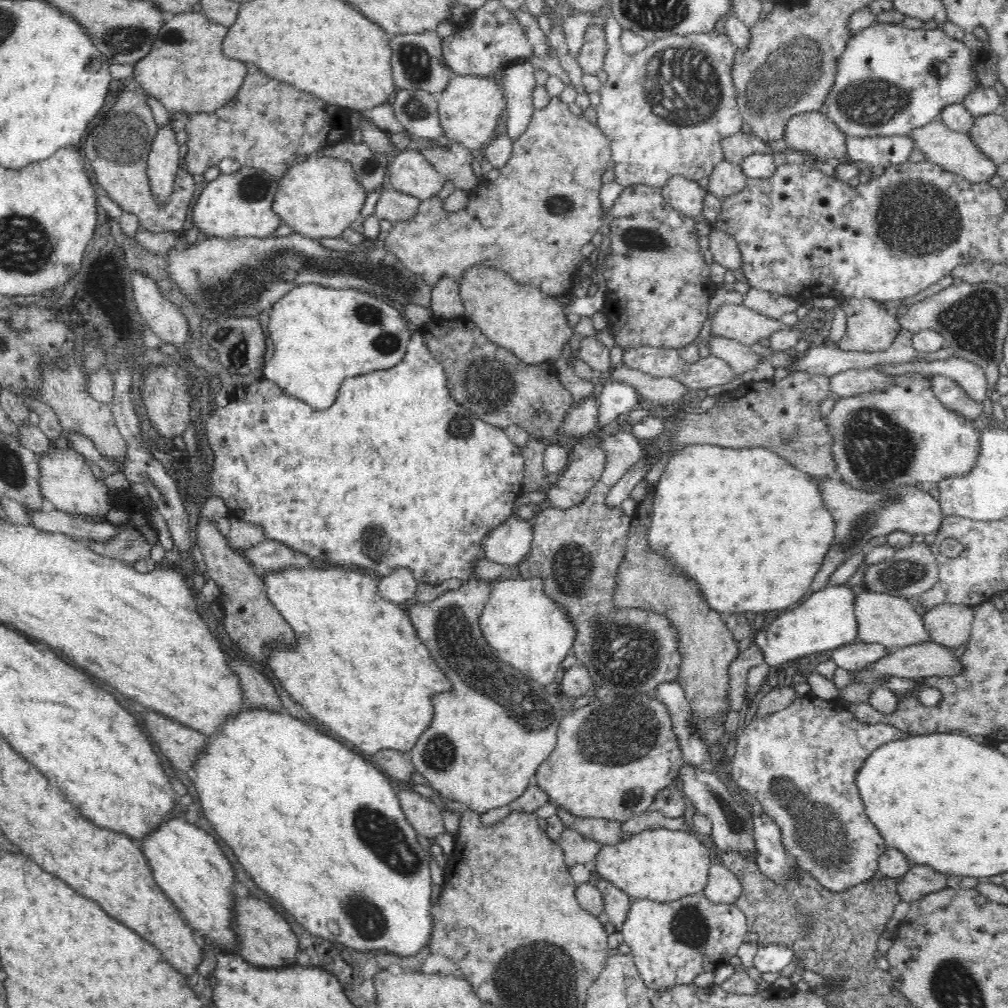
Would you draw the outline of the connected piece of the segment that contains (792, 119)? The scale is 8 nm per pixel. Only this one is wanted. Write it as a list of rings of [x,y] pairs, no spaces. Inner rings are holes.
[[[817,110],[791,115],[783,128],[789,150],[808,151],[823,158],[846,160],[844,140],[847,135]]]

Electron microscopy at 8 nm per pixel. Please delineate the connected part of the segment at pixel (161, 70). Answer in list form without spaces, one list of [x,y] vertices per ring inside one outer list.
[[[190,10],[168,16],[151,43],[150,50],[133,65],[131,76],[137,90],[158,100],[172,113],[210,113],[224,106],[238,92],[238,86],[242,86],[242,78],[246,78],[244,61],[228,58],[222,53],[222,40],[226,32],[226,27],[214,23],[202,12]]]

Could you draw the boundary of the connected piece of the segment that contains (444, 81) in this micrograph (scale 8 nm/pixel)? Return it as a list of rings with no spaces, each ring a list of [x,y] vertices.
[[[434,30],[420,32],[420,34],[398,34],[390,36],[392,47],[392,75],[397,88],[404,90],[425,90],[437,96],[446,90],[450,78],[455,74],[442,62],[442,41]]]

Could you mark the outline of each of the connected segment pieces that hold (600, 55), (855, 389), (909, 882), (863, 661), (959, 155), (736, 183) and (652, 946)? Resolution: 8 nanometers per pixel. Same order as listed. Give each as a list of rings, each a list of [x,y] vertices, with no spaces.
[[[599,29],[598,32],[585,33],[583,38],[584,42],[576,60],[583,74],[598,74],[603,70],[604,58],[606,58],[606,33],[603,29]]]
[[[851,369],[830,377],[829,387],[834,394],[847,398],[876,392],[888,385],[896,385],[898,378],[874,369]]]
[[[912,864],[910,870],[898,877],[896,882],[897,892],[906,902],[914,902],[918,897],[948,888],[947,876],[928,865]]]
[[[858,641],[832,650],[831,658],[836,666],[856,672],[856,670],[864,670],[869,663],[884,658],[889,652],[890,650],[884,645]]]
[[[937,119],[928,122],[926,126],[910,131],[907,136],[913,142],[914,150],[918,149],[924,152],[928,161],[939,165],[942,169],[946,169],[948,173],[954,173],[970,182],[982,183],[989,183],[997,175],[996,163],[990,160],[986,153],[976,147],[968,134],[948,129],[942,120]]]
[[[722,160],[709,174],[708,192],[723,200],[742,190],[749,179],[742,171],[742,165]]]
[[[696,893],[667,903],[633,899],[621,928],[623,942],[630,948],[630,955],[638,972],[646,986],[654,992],[670,986],[692,984],[698,974],[714,972],[719,966],[726,964],[726,956],[736,954],[744,942],[744,936],[749,931],[749,923],[745,914],[734,903],[715,903],[705,894]]]

